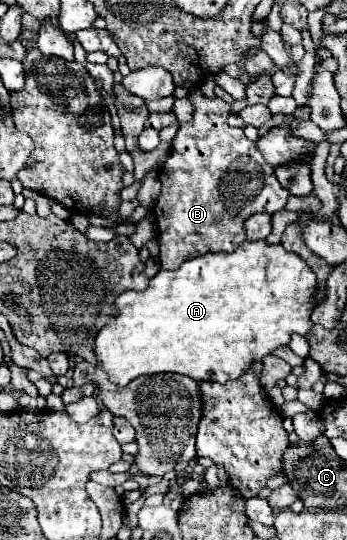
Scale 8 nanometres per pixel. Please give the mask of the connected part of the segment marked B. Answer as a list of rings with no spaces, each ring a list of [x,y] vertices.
[[[200,88],[188,92],[186,96],[194,104],[194,114],[190,122],[180,124],[174,140],[172,152],[164,166],[158,170],[158,180],[162,192],[152,208],[158,226],[158,246],[160,246],[160,266],[164,270],[176,270],[188,258],[204,256],[208,252],[230,252],[236,250],[246,240],[244,222],[258,212],[274,214],[280,210],[278,202],[286,202],[290,192],[280,186],[274,176],[274,168],[266,164],[256,142],[248,140],[242,128],[230,128],[226,118],[230,116],[230,104],[212,96],[204,96]]]

